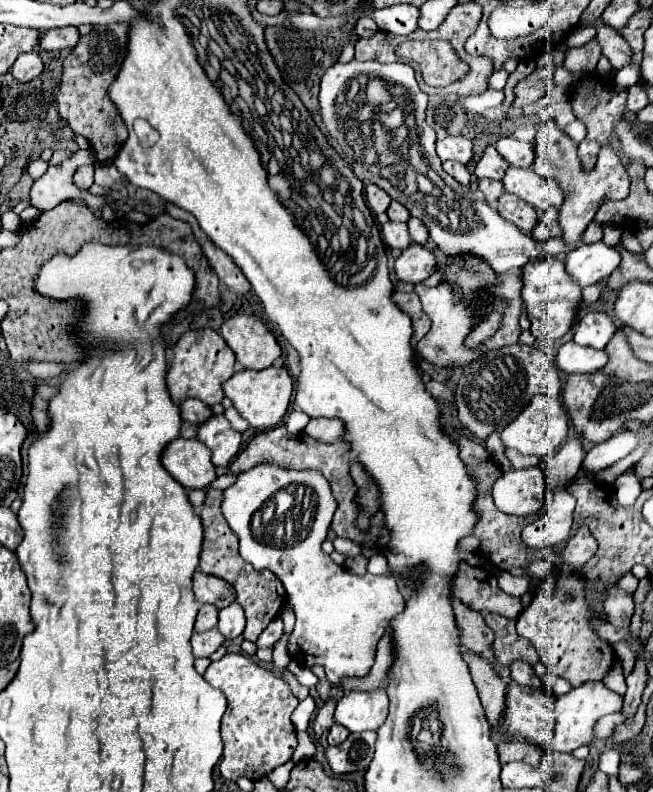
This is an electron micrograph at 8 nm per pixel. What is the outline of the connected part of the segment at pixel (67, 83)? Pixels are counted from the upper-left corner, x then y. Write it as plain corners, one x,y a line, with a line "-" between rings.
126,22
94,26
94,30
88,36
82,36
78,46
64,60
62,86
58,92
58,112
62,118
68,120
74,132
90,140
96,152
96,162
102,166
114,162
116,152
128,138
126,124
122,122
122,116
118,114
114,102
108,98
108,88
118,76
118,70
122,68
128,50
128,32
130,24

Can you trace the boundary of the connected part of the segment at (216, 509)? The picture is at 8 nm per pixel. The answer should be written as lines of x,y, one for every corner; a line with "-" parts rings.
208,490
204,506
200,510
202,526
204,526
204,542
202,542
202,554
200,554
200,570
206,574
214,574
218,578
224,578
230,582
236,590
236,602
246,610
246,628
242,636
250,642
254,642
260,632
278,616
282,610
282,604
286,602
286,592
282,596
282,582
276,578
270,570
254,570
242,556
238,554
238,538
226,524
222,512
220,512
220,490

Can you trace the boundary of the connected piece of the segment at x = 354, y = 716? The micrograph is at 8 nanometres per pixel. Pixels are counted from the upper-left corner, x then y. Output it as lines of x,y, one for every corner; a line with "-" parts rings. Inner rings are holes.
382,688
372,692
352,690
338,700
334,720
350,732
378,730
378,726
386,720
388,702
386,690

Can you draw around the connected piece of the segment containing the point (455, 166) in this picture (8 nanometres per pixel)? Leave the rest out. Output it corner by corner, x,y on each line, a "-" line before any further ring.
446,162
446,164
444,164
444,170
446,170
452,178
456,178
462,186
468,186
468,182
470,182
470,172
466,170
464,164
460,164
460,162

